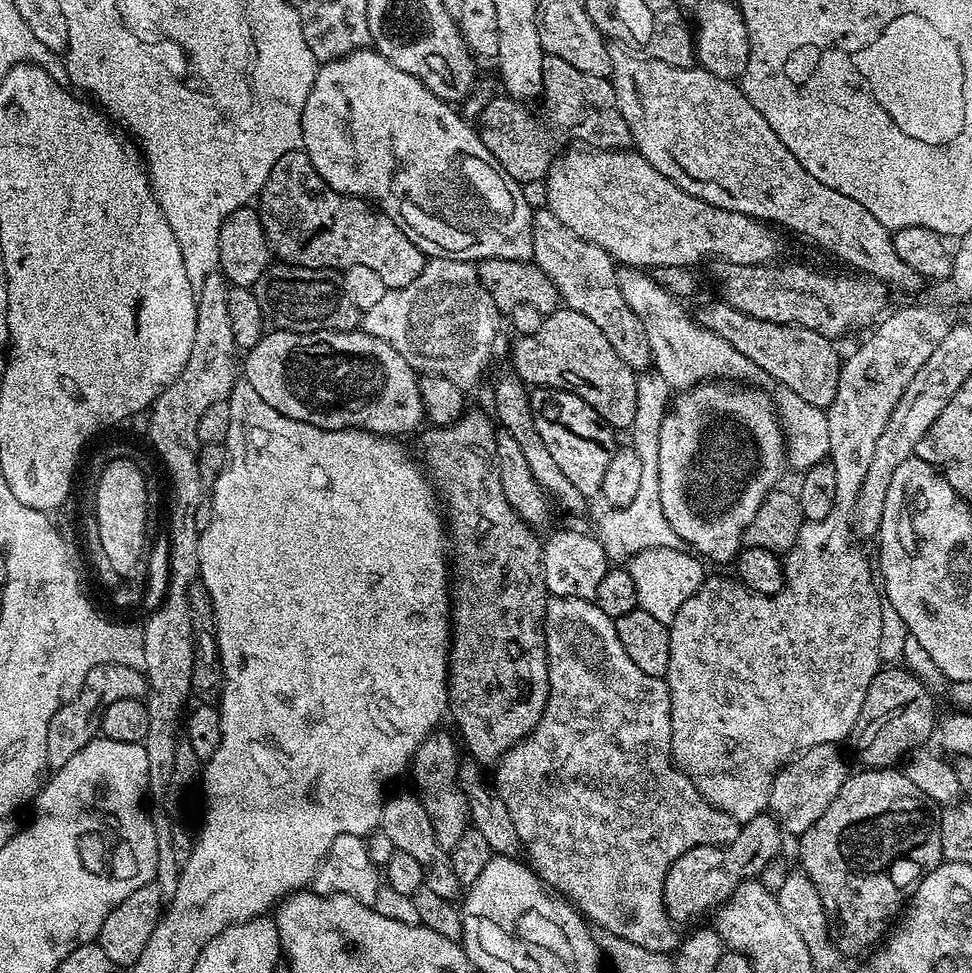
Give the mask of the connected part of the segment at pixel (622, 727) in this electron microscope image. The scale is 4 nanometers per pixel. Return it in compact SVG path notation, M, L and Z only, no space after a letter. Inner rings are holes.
M552 596L548 602L548 614L546 617L546 631L548 634L548 705L542 714L542 718L536 724L536 729L530 733L525 740L513 746L505 756L500 757L498 763L495 765L494 771L494 787L496 793L502 798L502 802L506 802L506 810L510 810L510 819L514 822L514 830L518 830L518 838L520 839L523 851L528 852L527 859L530 861L530 867L553 893L559 894L561 897L567 898L593 925L601 924L605 929L605 933L621 936L626 938L626 942L638 942L638 946L646 946L646 950L651 952L663 952L665 954L672 954L677 951L678 937L674 927L674 921L668 916L668 912L664 904L664 883L666 882L668 871L670 871L672 863L676 859L682 858L687 851L694 847L702 847L704 844L712 845L728 845L736 839L740 832L741 821L735 820L730 814L719 812L717 808L712 807L712 803L706 798L702 798L702 794L694 786L694 782L690 782L690 778L675 764L672 763L672 719L670 718L670 694L668 693L668 685L659 676L651 676L650 674L642 674L642 670L638 670L638 666L634 666L634 662L630 662L630 654L626 654L626 650L622 650L622 642L618 642L618 630L616 629L616 622L611 620L606 614L602 614L602 610L598 610L598 606L591 600L579 600L578 598L566 598L565 596ZM596 656L610 656L610 664L614 664L614 668L618 666L618 672L594 672L598 670L598 664L594 666Z

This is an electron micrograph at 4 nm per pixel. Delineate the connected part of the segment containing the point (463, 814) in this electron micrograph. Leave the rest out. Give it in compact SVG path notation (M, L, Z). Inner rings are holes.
M440 731L431 732L418 746L410 761L410 773L412 772L412 780L416 783L415 795L420 797L426 815L430 818L430 826L434 826L434 838L438 838L438 846L450 849L457 845L459 838L466 833L470 821L468 799L460 788L462 752L458 747L457 737L451 731Z

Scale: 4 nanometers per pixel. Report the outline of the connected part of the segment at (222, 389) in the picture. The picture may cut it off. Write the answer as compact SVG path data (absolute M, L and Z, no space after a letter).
M214 271L210 274L210 278L206 278L206 282L201 286L198 290L198 295L196 296L196 329L194 330L194 346L190 346L190 358L186 362L186 366L182 370L182 374L178 374L178 378L174 378L174 382L170 382L170 386L168 388L164 388L162 390L162 394L151 406L151 414L150 414L150 426L147 432L147 439L152 439L152 444L156 447L156 452L160 455L160 460L164 463L164 468L168 471L168 476L170 480L170 488L171 491L174 492L178 488L180 488L180 493L174 496L174 500L184 500L184 504L196 504L196 500L201 503L205 503L206 500L206 486L202 482L202 474L198 470L198 452L200 450L200 439L198 438L198 418L202 418L202 413L207 410L208 407L214 406L214 402L218 402L219 400L227 400L228 399L228 391L230 391L233 386L236 385L238 379L238 364L236 364L232 359L238 355L238 349L236 347L236 343L234 342L234 334L230 334L230 313L228 311L228 307L226 307L226 298L228 297L229 283L224 279L223 275L219 271Z

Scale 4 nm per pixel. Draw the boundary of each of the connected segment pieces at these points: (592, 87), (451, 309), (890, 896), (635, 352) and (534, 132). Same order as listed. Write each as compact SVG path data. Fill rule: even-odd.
M546 54L542 58L542 78L542 101L548 107L553 122L565 128L576 139L573 141L593 150L628 150L633 147L630 126L626 126L626 118L622 118L616 91L609 77L582 74L582 70L570 66L570 62L562 62L562 58Z
M441 256L429 259L424 265L422 274L418 274L418 278L414 278L414 282L410 282L410 286L390 288L386 294L382 294L382 299L363 313L362 328L363 331L368 332L374 338L382 338L382 342L394 346L394 350L398 350L398 354L402 354L402 358L406 358L408 365L415 368L417 373L441 376L450 382L454 382L454 386L471 390L479 382L480 375L484 372L484 363L487 362L488 355L492 352L492 343L495 342L496 335L500 332L500 320L502 320L502 314L494 306L494 298L490 298L490 294L486 294L486 290L480 285L479 271L467 260L451 260Z
M895 767L869 768L859 771L853 771L849 775L848 780L842 786L840 795L834 798L834 802L830 802L830 806L826 806L822 818L818 818L818 822L814 822L814 826L810 826L810 830L806 830L798 840L798 844L800 844L799 867L808 875L810 882L814 882L814 890L818 890L818 894L822 898L824 911L828 913L828 919L834 929L834 942L840 947L840 951L845 954L864 951L864 953L867 953L873 946L879 945L889 931L888 923L892 919L895 921L901 915L902 909L909 903L910 897L916 885L920 883L921 878L927 872L932 872L944 860L942 854L942 826L940 825L941 809L938 805L930 798L926 798L926 794L922 794L922 790L918 790L918 786L914 786L914 782L910 782L910 778L906 778L903 771L897 770Z
M547 210L537 211L532 222L532 254L531 259L543 270L546 278L554 282L561 301L567 307L578 310L578 314L586 314L602 334L618 350L618 358L626 362L633 370L649 367L652 364L652 351L646 338L646 330L630 310L626 298L622 296L620 283L616 277L617 265L606 250L578 238L574 230L562 226L558 218Z
M499 94L479 109L478 131L486 150L498 158L502 170L510 174L522 186L535 180L543 181L552 167L553 153L548 153L548 132L528 113L527 103L514 100L507 94ZM492 112L492 116L488 116Z

